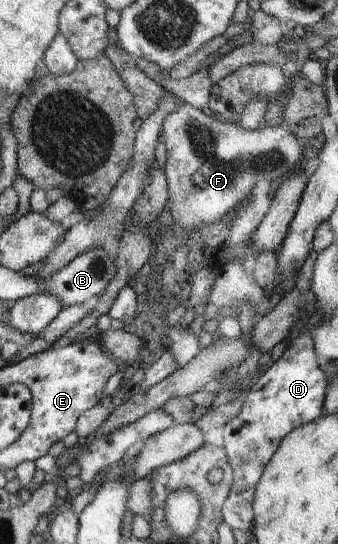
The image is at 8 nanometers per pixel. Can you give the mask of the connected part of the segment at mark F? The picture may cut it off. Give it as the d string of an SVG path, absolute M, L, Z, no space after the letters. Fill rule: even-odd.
M183 102L183 104L173 112L173 114L169 114L169 118L165 118L165 120L163 120L161 138L165 140L165 146L167 148L167 161L164 168L165 176L168 180L169 196L167 198L167 202L170 203L170 207L167 212L170 213L170 216L173 219L173 225L181 224L185 230L193 230L193 228L197 228L197 226L201 226L201 224L203 224L203 226L207 226L207 224L209 224L212 228L216 221L221 220L221 218L229 214L229 212L237 212L237 204L243 204L249 198L253 197L251 192L253 192L253 188L255 188L258 182L261 180L273 181L275 178L285 176L285 174L290 175L297 169L302 158L309 154L309 151L304 150L303 142L297 140L297 136L293 136L285 126L266 126L263 129L257 128L257 130L249 130L249 128L239 126L238 123L227 122L223 121L221 118L217 118L216 116L205 115L201 109L195 108L195 106L185 102Z

